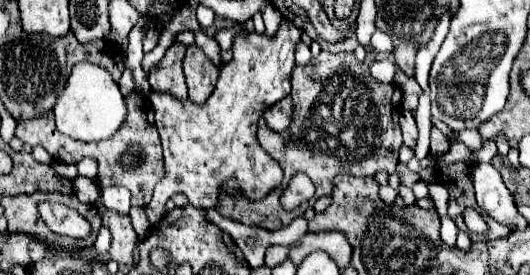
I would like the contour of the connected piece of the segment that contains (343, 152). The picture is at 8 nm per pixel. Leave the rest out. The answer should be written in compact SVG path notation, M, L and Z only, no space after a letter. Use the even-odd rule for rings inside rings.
M321 51L317 57L313 57L307 65L295 65L293 73L291 73L291 97L293 97L293 123L287 131L283 133L275 133L271 129L263 129L259 127L259 143L263 145L263 149L277 159L277 163L283 167L285 171L285 179L281 183L279 189L275 189L271 195L267 195L267 199L261 199L259 203L225 203L223 211L219 211L225 217L231 217L235 221L241 221L245 225L255 225L255 227L263 227L263 229L279 229L289 225L295 217L301 217L303 211L307 207L313 207L313 203L323 197L323 195L331 195L333 193L333 179L335 175L339 175L341 171L355 175L355 177L373 177L379 171L385 173L395 173L395 165L399 163L397 159L397 151L401 147L401 131L399 131L399 115L401 115L401 99L403 93L395 83L379 83L369 75L367 69L367 61L357 61L353 53L327 53ZM295 173L305 173L309 175L309 179L315 185L315 197L305 201L303 205L299 205L293 211L285 211L281 207L281 195L287 187L287 183L291 181L291 177Z

